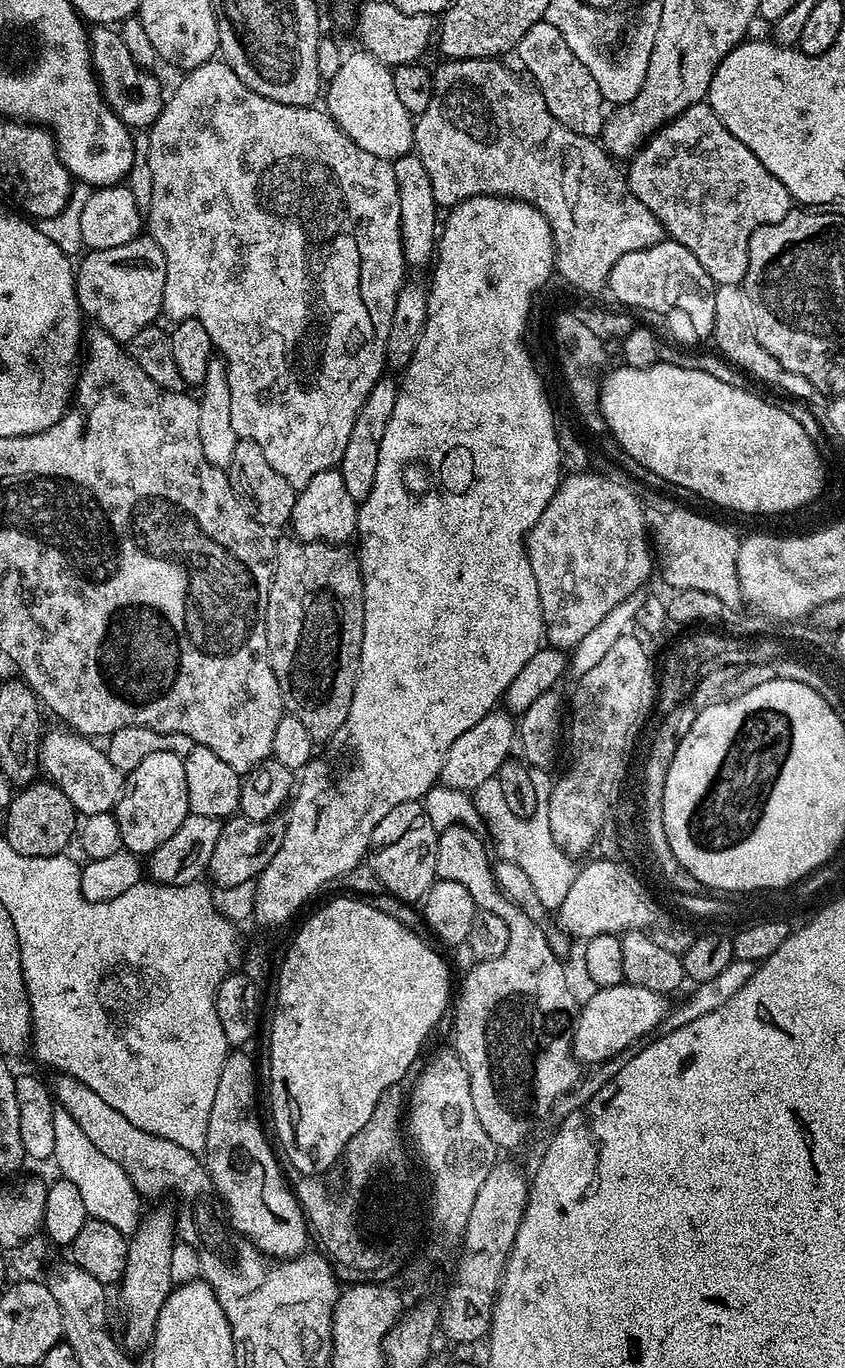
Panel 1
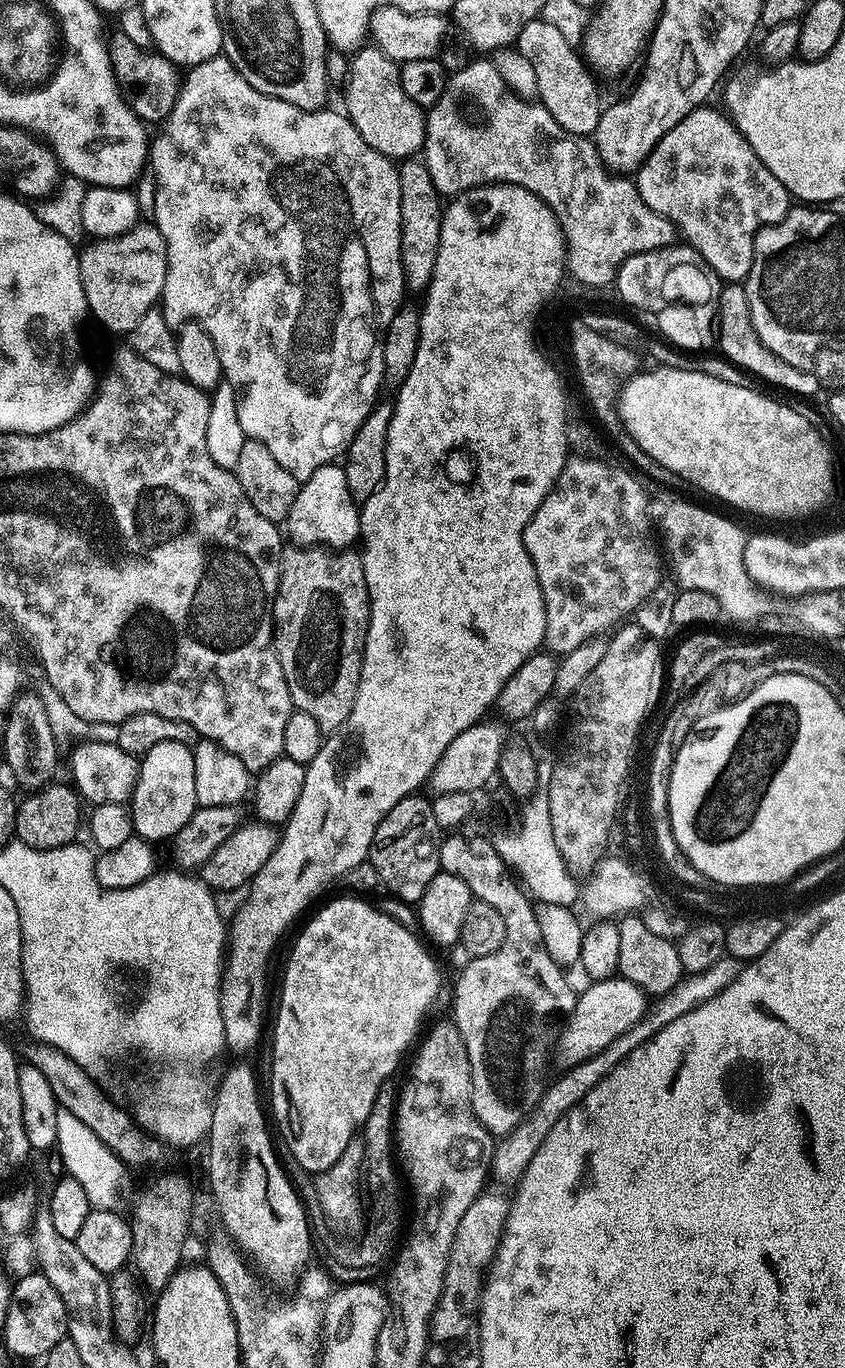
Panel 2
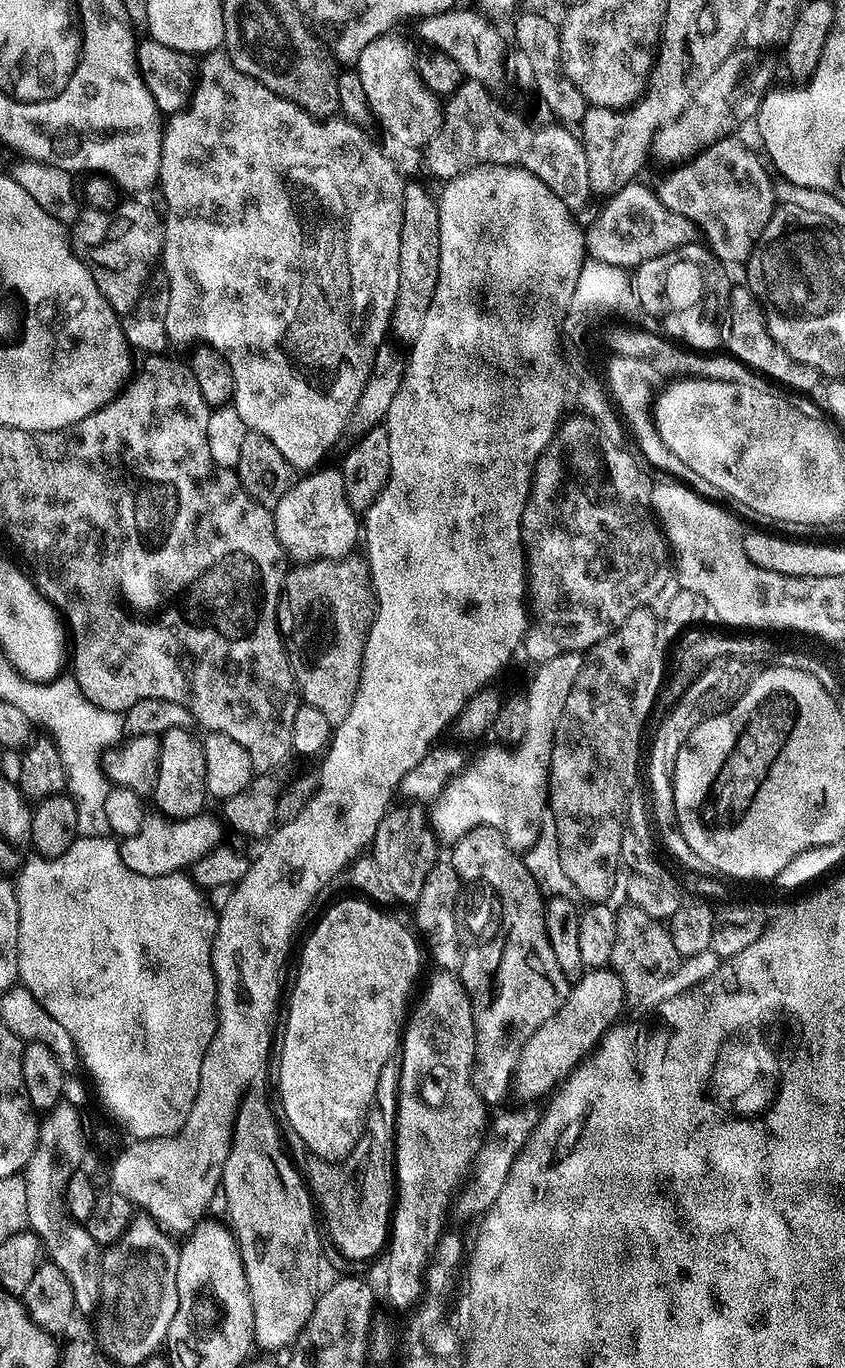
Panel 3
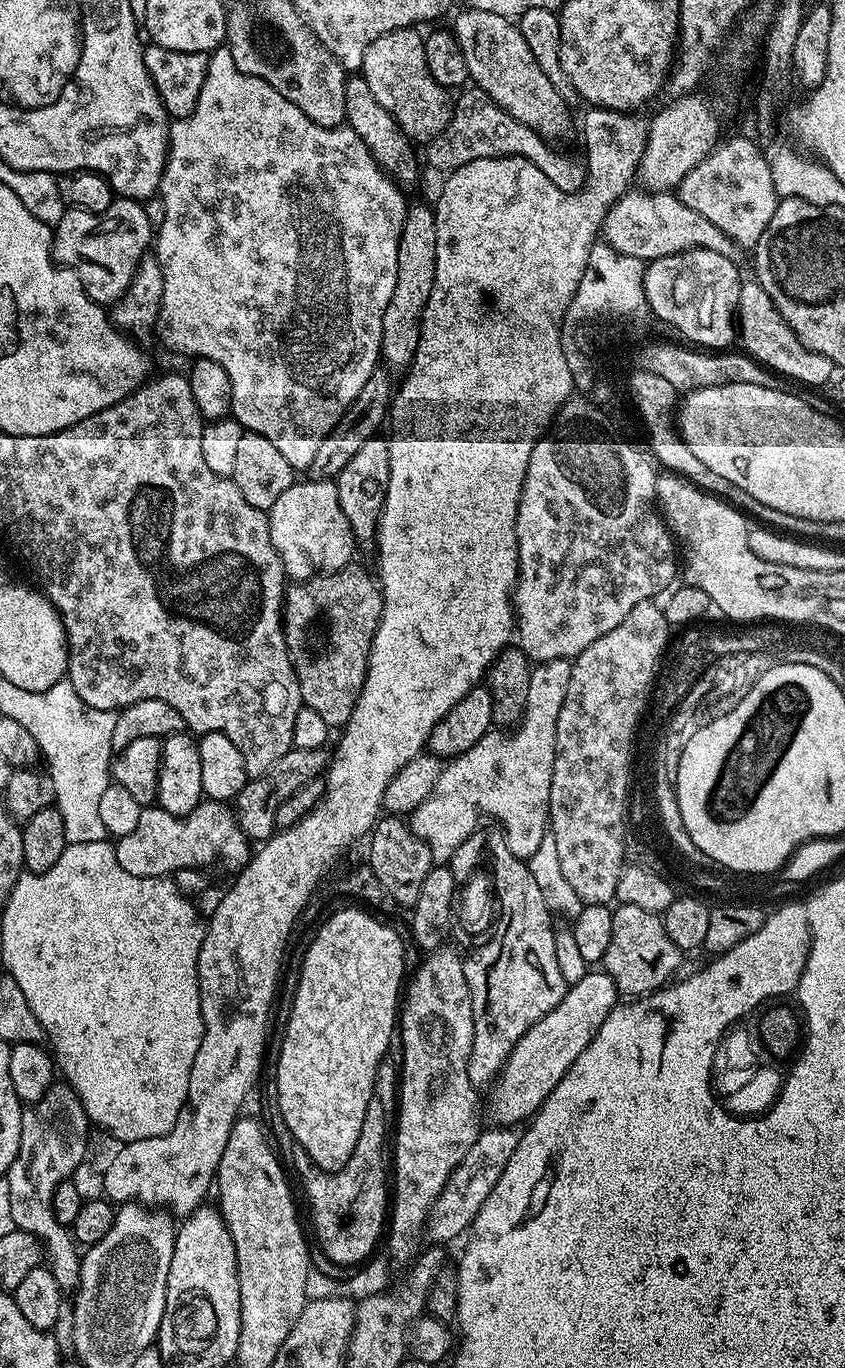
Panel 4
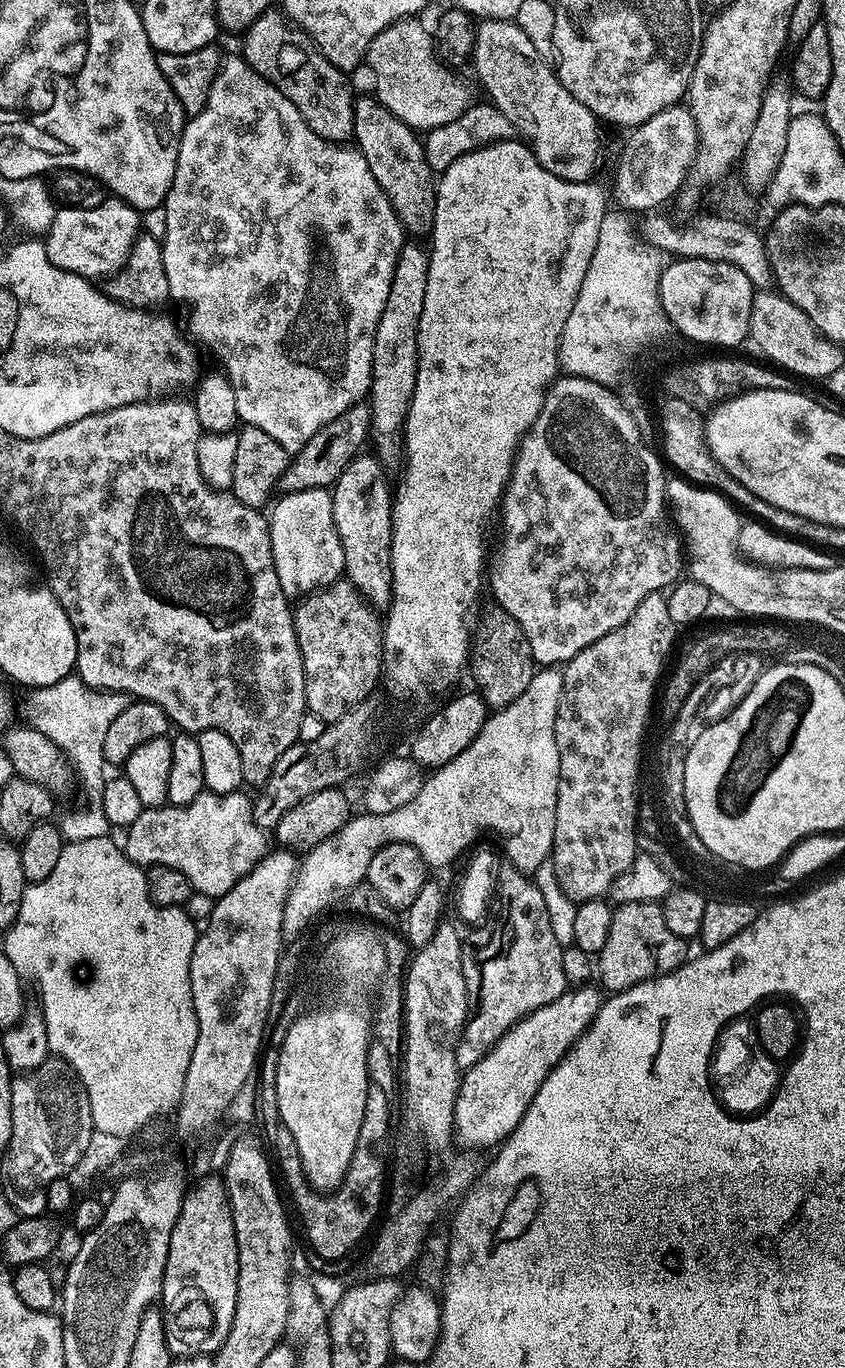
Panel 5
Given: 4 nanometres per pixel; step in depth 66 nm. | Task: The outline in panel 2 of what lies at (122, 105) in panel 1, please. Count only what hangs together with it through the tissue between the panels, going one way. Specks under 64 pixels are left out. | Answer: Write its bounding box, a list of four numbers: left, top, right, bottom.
[108,30,182,122]

